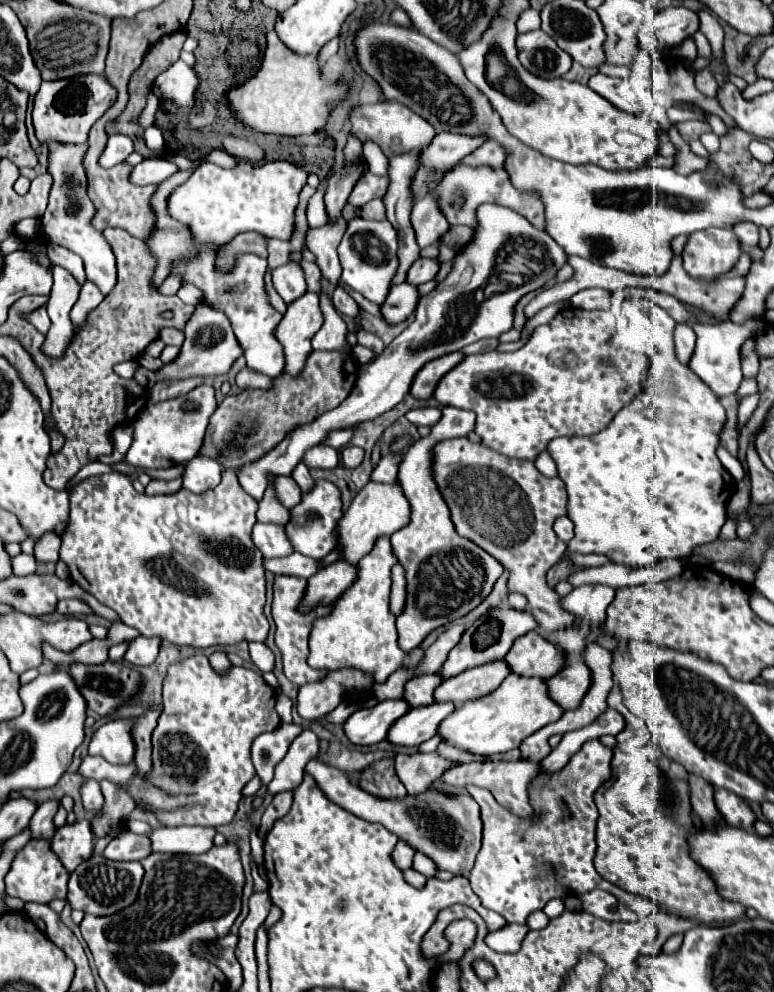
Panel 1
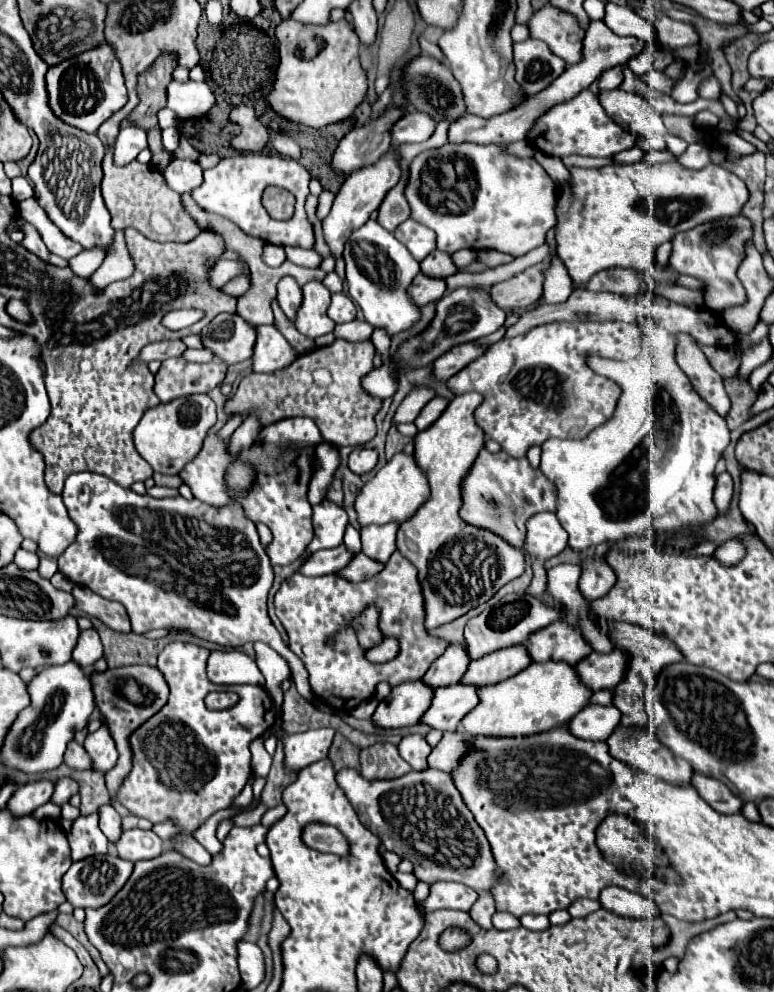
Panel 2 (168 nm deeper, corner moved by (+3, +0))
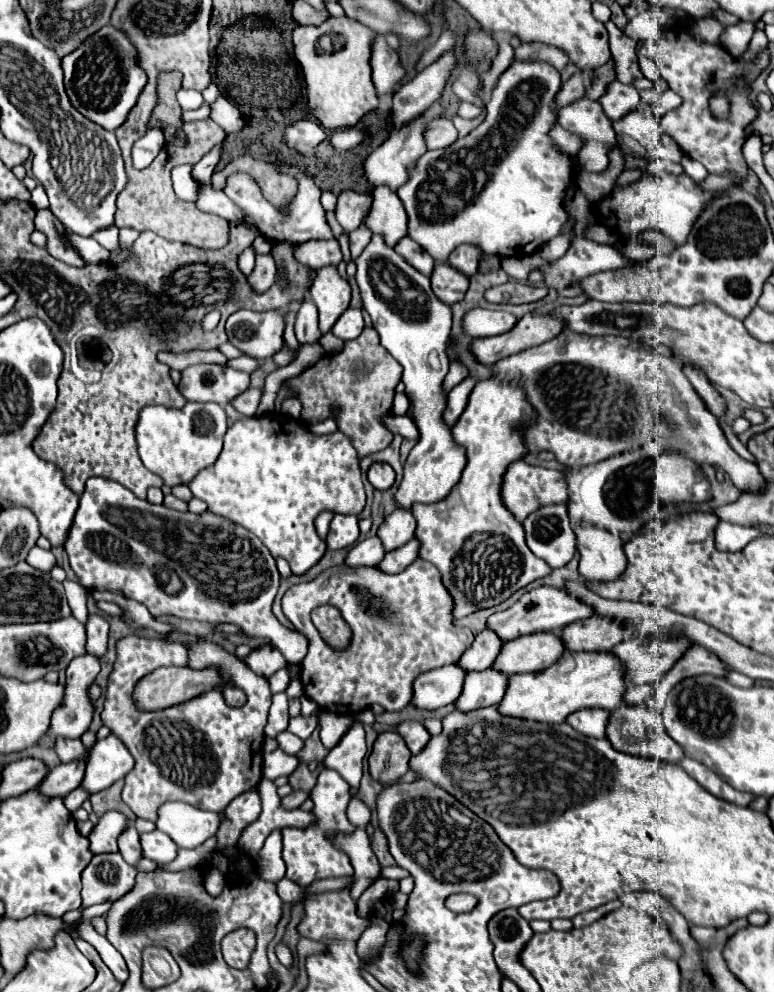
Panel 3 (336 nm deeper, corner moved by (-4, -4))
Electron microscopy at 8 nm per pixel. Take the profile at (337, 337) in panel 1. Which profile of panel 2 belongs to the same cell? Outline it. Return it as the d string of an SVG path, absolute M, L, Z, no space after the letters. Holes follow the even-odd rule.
M335 271L326 275L323 284L328 287L332 293L340 292L343 290L343 280L336 274Z

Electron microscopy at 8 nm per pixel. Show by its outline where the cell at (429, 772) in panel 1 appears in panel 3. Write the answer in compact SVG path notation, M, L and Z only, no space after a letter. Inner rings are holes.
M414 720L400 722L396 726L396 732L404 738L404 742L406 742L406 746L410 748L412 754L418 754L426 746L426 742L430 740L428 730L420 722L414 722Z

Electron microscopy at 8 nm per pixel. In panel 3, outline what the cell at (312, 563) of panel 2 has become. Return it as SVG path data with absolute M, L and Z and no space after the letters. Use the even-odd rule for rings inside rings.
M370 536L362 542L358 542L346 556L348 566L376 566L384 558L386 550L380 544L378 536Z

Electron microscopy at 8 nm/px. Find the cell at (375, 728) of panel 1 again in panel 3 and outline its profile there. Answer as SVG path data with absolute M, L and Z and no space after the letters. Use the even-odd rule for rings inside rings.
M458 664L424 672L414 682L412 704L426 710L436 710L440 706L452 704L458 700L462 692L464 678L466 678L464 668L458 668Z

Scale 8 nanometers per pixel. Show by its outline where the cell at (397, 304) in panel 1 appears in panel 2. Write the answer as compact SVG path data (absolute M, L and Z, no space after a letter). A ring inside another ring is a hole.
M419 274L417 278L413 278L413 284L409 286L409 298L413 300L413 304L417 306L425 306L429 302L439 300L445 294L445 280L441 278L427 278L423 274Z

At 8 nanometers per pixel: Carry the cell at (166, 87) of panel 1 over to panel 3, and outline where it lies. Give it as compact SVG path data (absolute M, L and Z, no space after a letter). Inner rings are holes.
M218 98L214 104L212 104L212 114L210 118L224 128L226 134L232 134L232 132L240 132L244 126L246 126L246 118L242 116L242 112L232 104L228 102L226 98Z

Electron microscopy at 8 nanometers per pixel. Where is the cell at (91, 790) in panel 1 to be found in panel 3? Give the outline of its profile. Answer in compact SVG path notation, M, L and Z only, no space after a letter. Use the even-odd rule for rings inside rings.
M130 826L120 838L118 838L118 846L120 846L120 854L122 854L122 858L128 862L128 864L132 864L132 866L136 866L138 862L140 862L140 834L136 832L136 828L134 826Z

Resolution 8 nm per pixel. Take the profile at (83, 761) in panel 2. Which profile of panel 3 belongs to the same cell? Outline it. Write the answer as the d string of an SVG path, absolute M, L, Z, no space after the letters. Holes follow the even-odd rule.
M56 738L54 752L58 754L60 762L72 762L78 760L86 754L86 748L80 740L70 740L70 738Z

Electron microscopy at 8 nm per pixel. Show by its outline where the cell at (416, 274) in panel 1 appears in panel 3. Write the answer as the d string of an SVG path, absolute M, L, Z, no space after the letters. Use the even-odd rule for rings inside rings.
M462 244L452 252L448 264L458 268L460 272L464 272L466 276L474 276L478 272L478 264L484 256L486 254L480 252L480 248L476 248L474 244Z

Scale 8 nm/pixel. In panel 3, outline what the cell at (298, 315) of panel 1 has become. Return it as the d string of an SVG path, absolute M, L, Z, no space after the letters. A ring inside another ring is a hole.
M324 266L316 270L310 298L320 312L320 330L326 334L340 314L350 306L352 288L350 282L338 274L336 266Z

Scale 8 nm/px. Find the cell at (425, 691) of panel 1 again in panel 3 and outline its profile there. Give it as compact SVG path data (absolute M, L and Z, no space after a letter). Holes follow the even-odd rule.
M484 628L474 644L462 654L460 658L460 666L466 670L466 672L474 672L474 670L484 670L484 668L490 668L496 660L496 656L500 654L500 648L504 646L504 642L496 636L496 632L492 632L490 628Z

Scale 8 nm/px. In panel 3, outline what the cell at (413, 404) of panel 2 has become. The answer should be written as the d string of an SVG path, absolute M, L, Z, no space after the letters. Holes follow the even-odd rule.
M450 362L450 372L448 372L448 376L446 376L446 380L444 380L444 388L446 388L446 392L450 392L456 384L460 384L464 378L468 376L468 368L462 364L462 362Z

